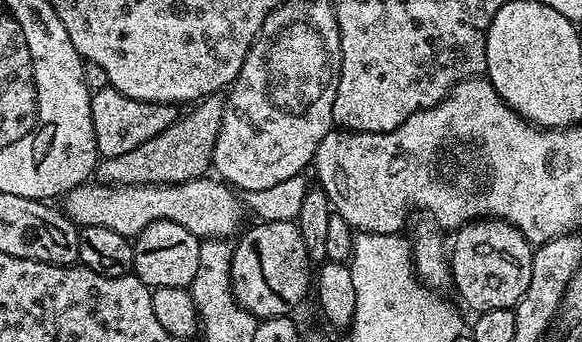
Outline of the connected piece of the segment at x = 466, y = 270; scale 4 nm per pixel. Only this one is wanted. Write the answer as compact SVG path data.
M480 218L478 222L468 222L454 231L455 243L449 246L449 265L453 287L459 292L459 298L475 310L476 315L494 312L497 308L514 310L515 305L525 296L525 288L529 288L529 276L533 272L533 243L518 228L500 218Z

